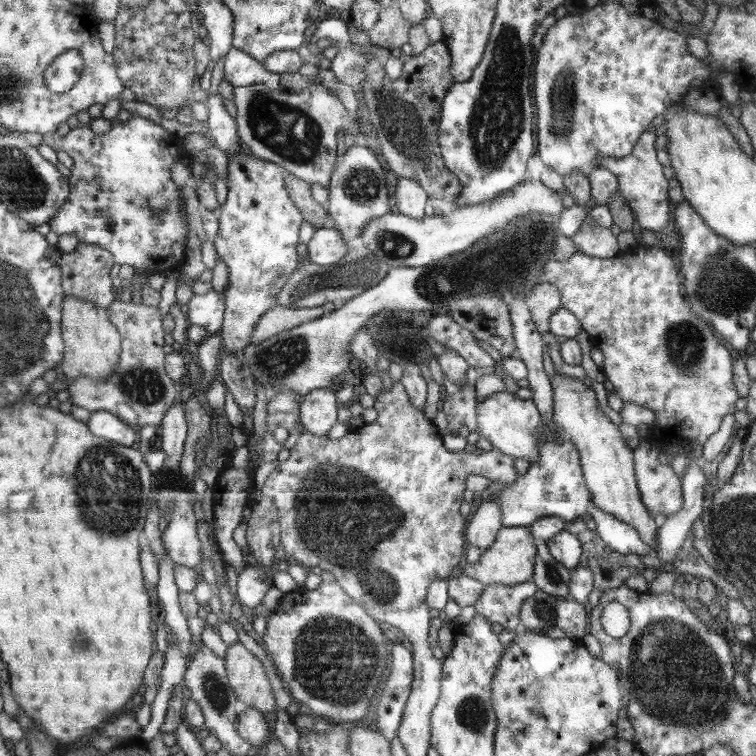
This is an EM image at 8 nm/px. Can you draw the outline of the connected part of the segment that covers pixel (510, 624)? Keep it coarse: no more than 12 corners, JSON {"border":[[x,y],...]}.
{"border":[[532,580],[486,585],[476,612],[501,624],[505,635],[522,628],[524,602],[537,592]]}

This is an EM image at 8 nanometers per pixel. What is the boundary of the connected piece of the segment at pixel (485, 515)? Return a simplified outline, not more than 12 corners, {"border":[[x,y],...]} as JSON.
{"border":[[484,498],[468,524],[468,544],[482,553],[503,527],[502,510]]}

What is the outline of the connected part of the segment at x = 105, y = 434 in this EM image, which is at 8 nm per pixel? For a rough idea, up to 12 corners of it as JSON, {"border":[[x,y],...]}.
{"border":[[105,410],[91,412],[94,436],[132,447],[139,433]]}

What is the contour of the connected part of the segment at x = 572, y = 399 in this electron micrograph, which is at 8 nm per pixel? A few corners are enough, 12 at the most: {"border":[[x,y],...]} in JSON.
{"border":[[555,371],[554,424],[592,501],[655,550],[659,527],[618,426],[587,380]]}

